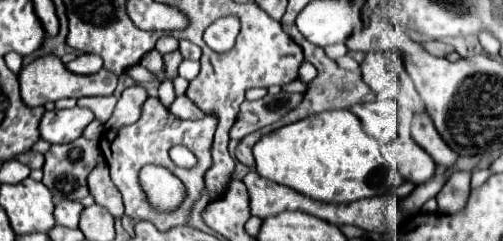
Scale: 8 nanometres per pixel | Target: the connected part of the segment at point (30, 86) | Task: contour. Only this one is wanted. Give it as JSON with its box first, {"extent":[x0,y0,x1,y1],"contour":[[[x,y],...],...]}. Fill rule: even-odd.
{"extent":[19,55,119,107],"contour":[[[57,55],[37,57],[27,67],[23,67],[21,73],[19,73],[21,99],[29,107],[45,105],[47,101],[57,101],[57,99],[63,99],[63,97],[79,99],[79,97],[89,97],[89,95],[111,95],[117,87],[117,79],[119,77],[115,73],[107,71],[107,69],[99,69],[93,75],[75,75],[75,73],[67,71],[67,67],[61,63],[61,59]]]}

